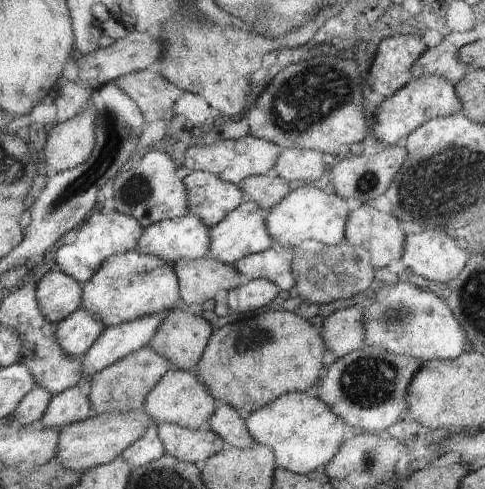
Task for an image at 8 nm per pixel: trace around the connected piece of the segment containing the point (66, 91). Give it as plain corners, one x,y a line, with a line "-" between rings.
61,77
60,83
61,89
54,103
58,108
58,123
65,123
77,117
79,113
83,113
91,105
91,92
85,91
79,83
65,79
65,77

